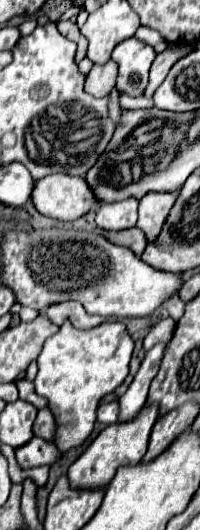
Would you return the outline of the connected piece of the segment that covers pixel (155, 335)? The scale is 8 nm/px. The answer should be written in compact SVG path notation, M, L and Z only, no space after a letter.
M166 317L166 319L158 321L158 323L150 329L150 333L144 337L144 351L148 351L148 349L150 349L152 345L156 345L156 343L168 343L168 341L172 339L174 327L176 327L176 323L174 323L172 317Z

